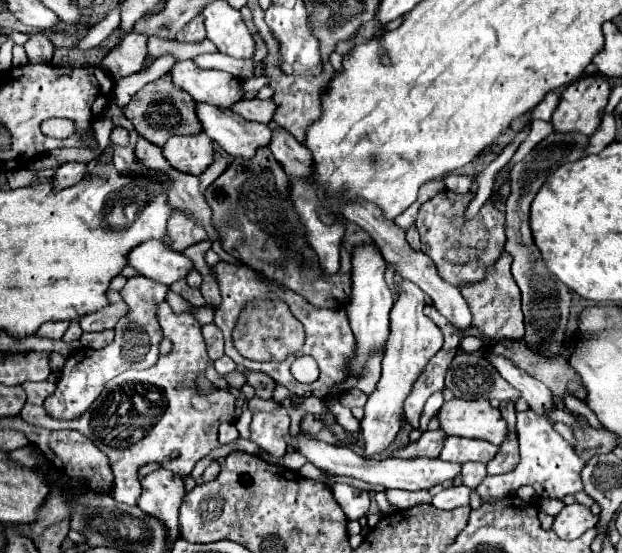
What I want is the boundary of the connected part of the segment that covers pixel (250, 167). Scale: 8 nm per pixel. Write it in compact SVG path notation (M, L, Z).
M268 148L258 150L254 160L240 160L236 158L228 170L206 190L206 202L210 202L212 208L212 222L214 228L220 234L220 242L222 248L234 258L238 258L240 262L248 264L250 268L262 272L266 278L298 292L300 296L304 296L312 306L316 308L344 308L350 300L350 252L354 246L370 242L372 238L366 236L366 232L360 226L354 226L354 222L344 222L346 224L346 234L342 238L340 244L340 270L336 274L324 274L318 266L318 256L314 254L314 250L310 248L310 244L306 242L306 234L304 234L304 226L300 222L300 216L296 212L296 206L292 204L290 198L290 178L286 176L286 172L282 170L282 166L276 162L276 158L272 158Z

